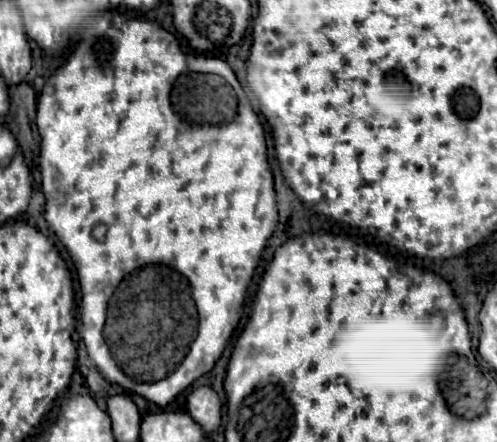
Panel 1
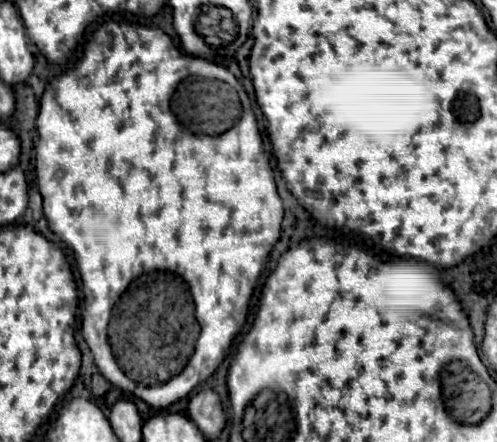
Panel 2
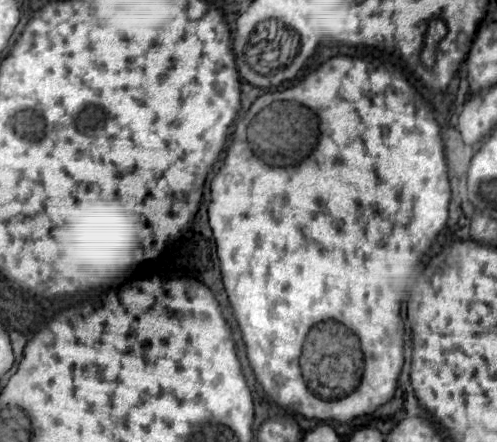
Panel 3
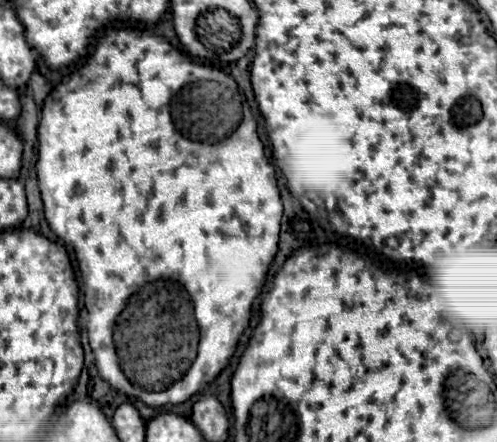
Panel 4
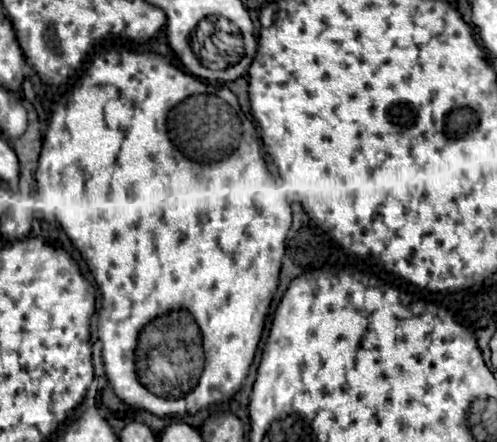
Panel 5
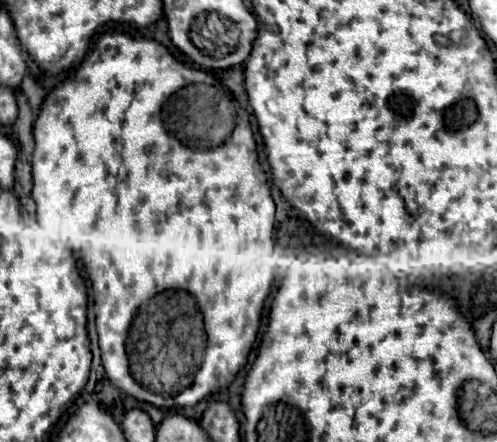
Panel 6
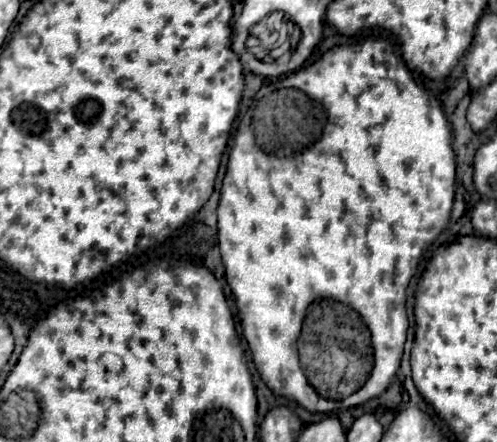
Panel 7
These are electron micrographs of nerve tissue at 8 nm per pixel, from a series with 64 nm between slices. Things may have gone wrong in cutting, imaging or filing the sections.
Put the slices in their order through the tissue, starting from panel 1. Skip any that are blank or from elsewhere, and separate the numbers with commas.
1, 2, 4, 6, 7, 5, 3

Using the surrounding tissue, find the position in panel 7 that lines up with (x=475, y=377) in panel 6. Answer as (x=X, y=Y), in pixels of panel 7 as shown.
(x=28, y=377)

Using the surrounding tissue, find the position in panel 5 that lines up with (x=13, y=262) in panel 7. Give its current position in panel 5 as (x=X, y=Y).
(x=490, y=262)

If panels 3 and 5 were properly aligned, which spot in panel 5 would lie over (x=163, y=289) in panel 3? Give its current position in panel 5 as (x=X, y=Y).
(x=340, y=289)

